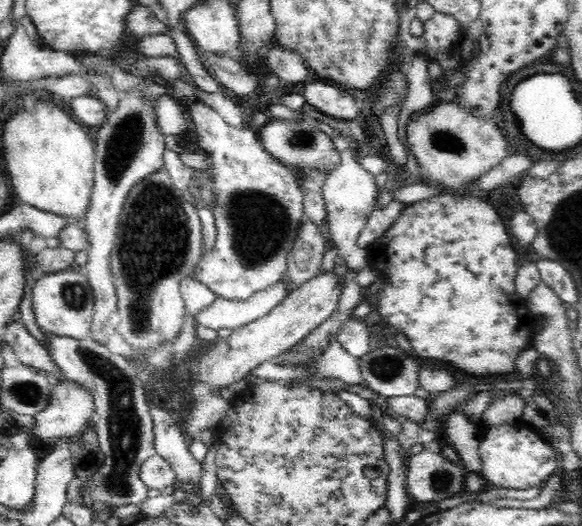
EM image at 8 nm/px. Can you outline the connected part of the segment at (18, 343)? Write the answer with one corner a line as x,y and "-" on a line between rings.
15,318
8,324
6,334
2,337
4,342
10,345
22,365
46,371
48,377
55,383
65,378
63,372
53,363
48,349
43,347

